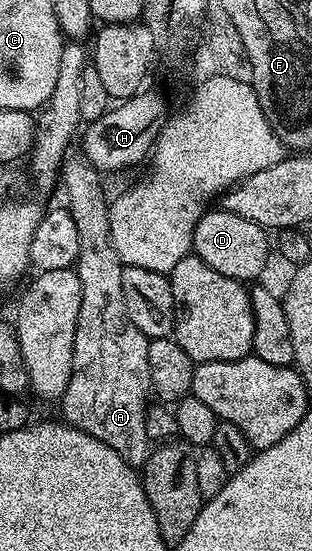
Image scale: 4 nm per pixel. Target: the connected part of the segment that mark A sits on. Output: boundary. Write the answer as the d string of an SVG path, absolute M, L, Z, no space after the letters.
M83 156L63 159L61 184L63 180L63 190L67 193L65 208L74 217L79 236L79 261L73 268L81 280L81 312L77 316L77 332L73 340L73 368L61 399L61 418L66 425L75 426L109 444L109 448L113 448L113 452L117 452L117 456L121 456L129 465L142 468L153 449L151 437L145 432L145 416L153 394L149 376L149 339L141 332L141 328L137 328L137 324L133 324L133 320L129 320L129 312L125 308L125 292L121 292L124 264L117 256L117 248L113 248L111 243L109 198L103 195L99 178L100 171Z

